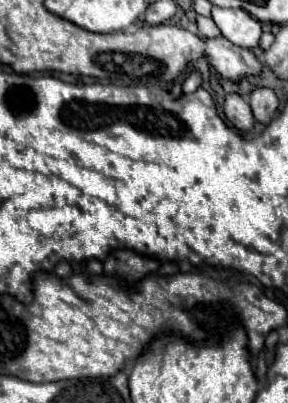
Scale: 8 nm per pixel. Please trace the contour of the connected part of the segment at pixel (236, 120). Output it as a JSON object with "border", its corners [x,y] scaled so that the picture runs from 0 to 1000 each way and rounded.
{"border":[[[795,233],[781,243],[781,288],[802,298],[802,308],[823,323],[844,323],[844,328],[872,323],[885,308],[885,288],[878,288],[872,263],[830,233]]]}

